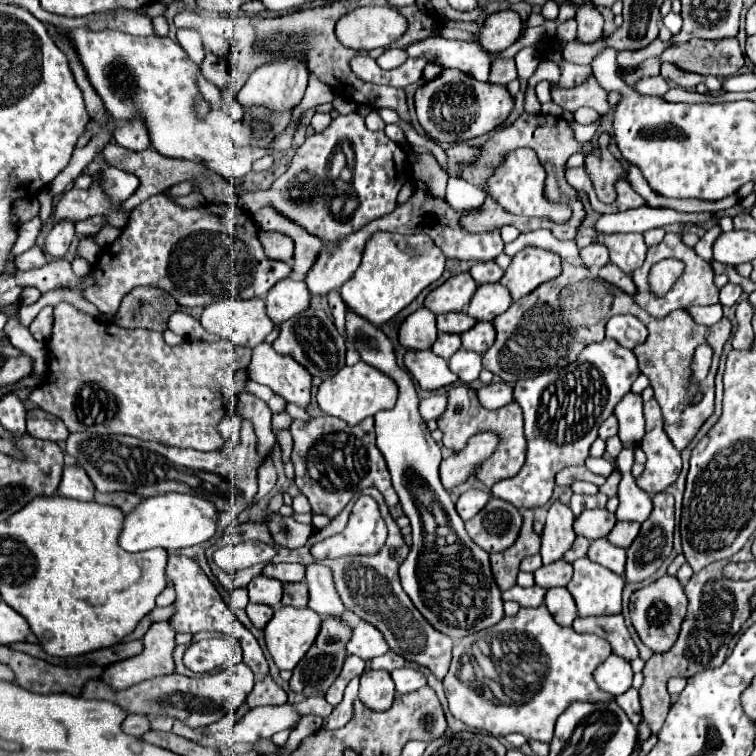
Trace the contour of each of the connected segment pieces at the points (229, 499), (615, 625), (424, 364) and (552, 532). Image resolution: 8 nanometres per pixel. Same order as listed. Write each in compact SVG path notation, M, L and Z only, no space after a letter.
M242 419L242 431L240 431L240 443L234 445L226 441L226 445L220 451L196 451L196 449L178 449L164 443L154 441L142 441L130 435L92 435L92 433L70 433L66 439L66 453L76 459L76 463L88 473L92 479L96 491L110 493L110 491L128 491L136 493L140 497L154 497L162 493L188 493L194 497L204 497L206 501L212 501L218 511L244 511L250 501L256 495L258 487L258 467L262 463L262 457L256 451L256 435L252 429L252 423Z
M622 615L576 617L572 627L578 633L594 633L598 637L604 637L612 645L612 653L624 657L626 661L634 661L638 657L638 647L634 645Z
M406 351L404 365L424 391L440 389L458 381L458 377L448 369L448 361L432 351Z
M554 501L550 505L548 515L546 515L544 533L542 533L542 549L540 549L544 565L562 559L564 553L572 547L576 539L574 529L572 529L574 519L576 517L568 505L560 501Z

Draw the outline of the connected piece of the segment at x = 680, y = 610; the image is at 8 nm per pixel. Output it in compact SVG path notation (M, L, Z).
M664 575L652 585L638 589L630 599L630 617L640 641L654 653L668 651L676 643L676 637L680 633L680 623L686 615L686 605L688 605L688 599L684 595L684 587L676 577Z

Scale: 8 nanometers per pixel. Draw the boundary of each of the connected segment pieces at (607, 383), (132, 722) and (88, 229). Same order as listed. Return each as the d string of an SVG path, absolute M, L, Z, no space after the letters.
M606 337L600 343L586 345L572 365L556 373L518 381L514 385L514 401L518 401L524 411L528 457L516 477L504 479L492 487L492 495L518 509L544 507L552 497L556 473L570 465L584 465L588 449L598 437L600 423L612 415L616 403L630 391L638 375L636 355Z
M132 713L132 715L128 715L128 717L124 719L122 731L128 733L128 735L134 735L134 737L140 737L140 735L144 735L146 731L150 731L150 723L148 723L146 715L136 715L136 713Z
M96 215L96 217L88 217L88 219L82 219L76 223L76 233L78 235L96 235L100 231L104 223L104 217Z

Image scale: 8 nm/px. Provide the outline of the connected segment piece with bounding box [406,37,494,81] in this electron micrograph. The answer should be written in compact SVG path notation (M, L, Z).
M432 37L418 45L406 47L410 57L424 57L428 63L460 69L478 81L488 81L488 61L494 55L484 51L476 41L454 41L444 37Z

